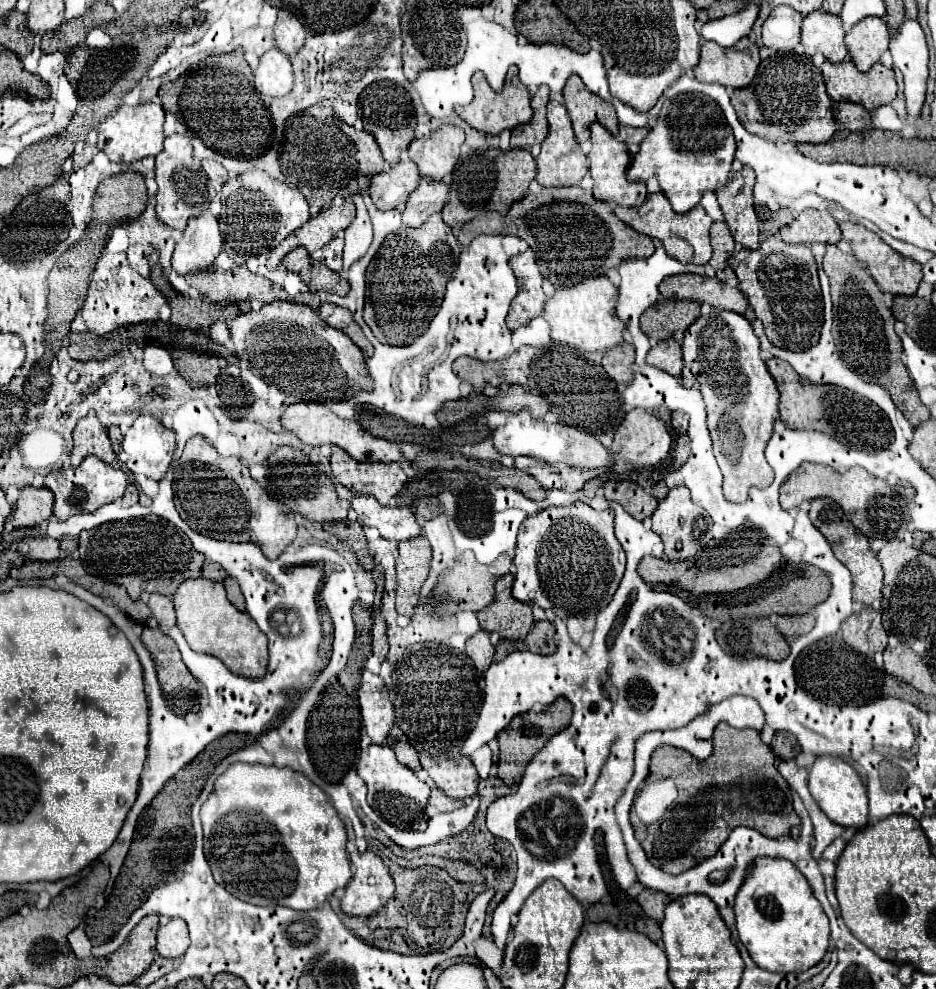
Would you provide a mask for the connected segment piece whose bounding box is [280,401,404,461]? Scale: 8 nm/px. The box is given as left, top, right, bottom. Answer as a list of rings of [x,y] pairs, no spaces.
[[[300,401],[300,403],[284,405],[282,415],[280,415],[280,423],[282,423],[284,429],[292,431],[306,445],[324,445],[324,443],[338,445],[344,451],[348,451],[356,461],[404,461],[396,443],[372,437],[356,421],[338,417],[324,403],[302,403]]]

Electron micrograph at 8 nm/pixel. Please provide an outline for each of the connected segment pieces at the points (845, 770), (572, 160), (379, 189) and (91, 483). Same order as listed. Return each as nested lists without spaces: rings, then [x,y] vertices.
[[[820,755],[808,773],[808,789],[818,807],[828,815],[830,821],[842,827],[864,827],[868,823],[868,799],[866,787],[860,775],[840,757]]]
[[[550,101],[548,103],[548,137],[542,143],[542,151],[538,155],[538,175],[536,181],[544,187],[560,187],[560,185],[580,185],[582,177],[588,173],[588,159],[582,153],[574,131],[572,131],[572,123],[568,117],[568,111],[562,103],[558,101]]]
[[[398,161],[388,171],[376,173],[370,181],[370,197],[378,209],[402,207],[416,189],[420,173],[414,161]]]
[[[94,455],[84,457],[80,467],[70,467],[68,471],[54,471],[44,479],[44,487],[48,487],[54,493],[54,515],[58,519],[68,519],[76,513],[92,513],[100,505],[112,503],[124,495],[128,483],[128,475],[122,469],[116,469],[114,465],[108,465],[100,461]]]

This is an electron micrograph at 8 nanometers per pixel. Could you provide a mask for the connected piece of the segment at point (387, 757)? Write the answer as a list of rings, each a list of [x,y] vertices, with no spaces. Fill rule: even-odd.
[[[370,745],[358,761],[358,775],[364,779],[364,783],[368,785],[368,805],[386,821],[390,823],[402,823],[402,817],[406,817],[406,813],[410,809],[414,811],[424,811],[428,795],[430,795],[430,787],[426,783],[422,783],[412,769],[408,769],[406,765],[398,763],[394,751],[388,745]]]

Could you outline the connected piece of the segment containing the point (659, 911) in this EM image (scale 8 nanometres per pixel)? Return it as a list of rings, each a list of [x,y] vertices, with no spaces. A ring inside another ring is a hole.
[[[644,889],[640,895],[638,895],[638,903],[642,905],[644,913],[648,917],[652,917],[654,921],[662,921],[664,917],[664,909],[666,905],[670,903],[670,897],[662,891],[654,891],[654,889]]]

